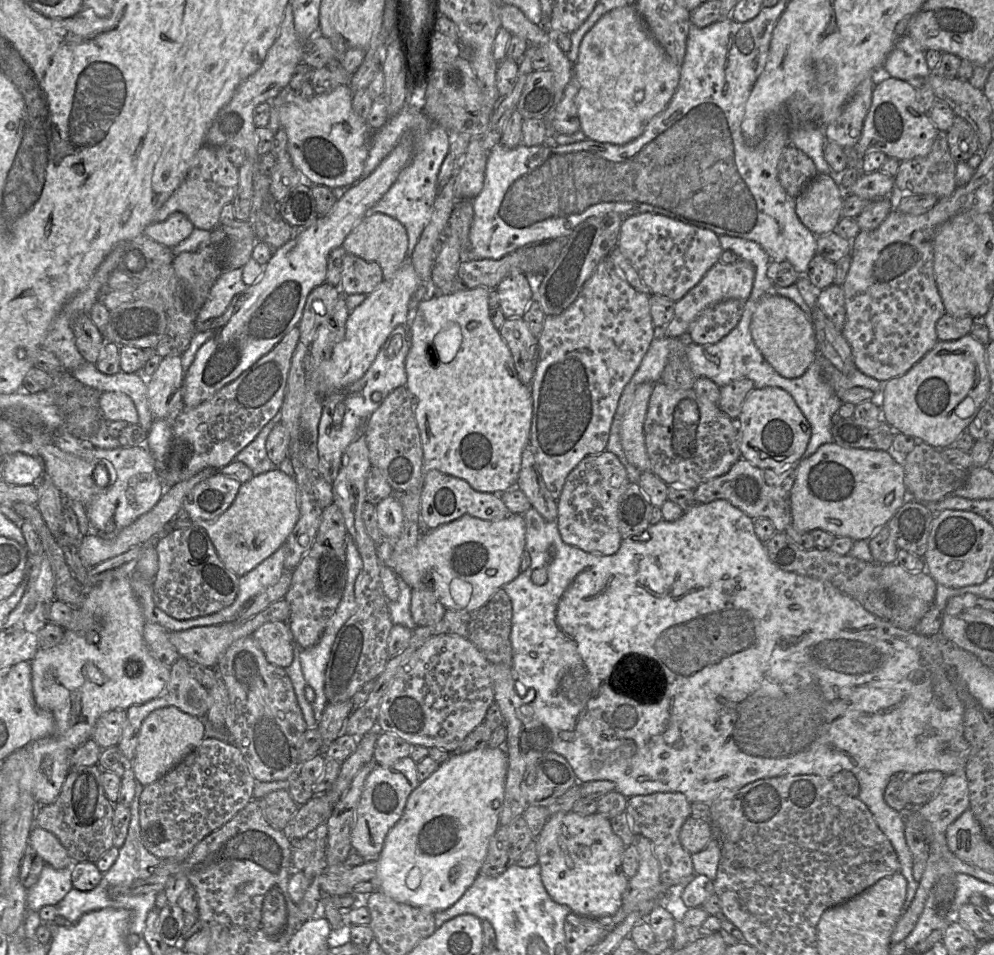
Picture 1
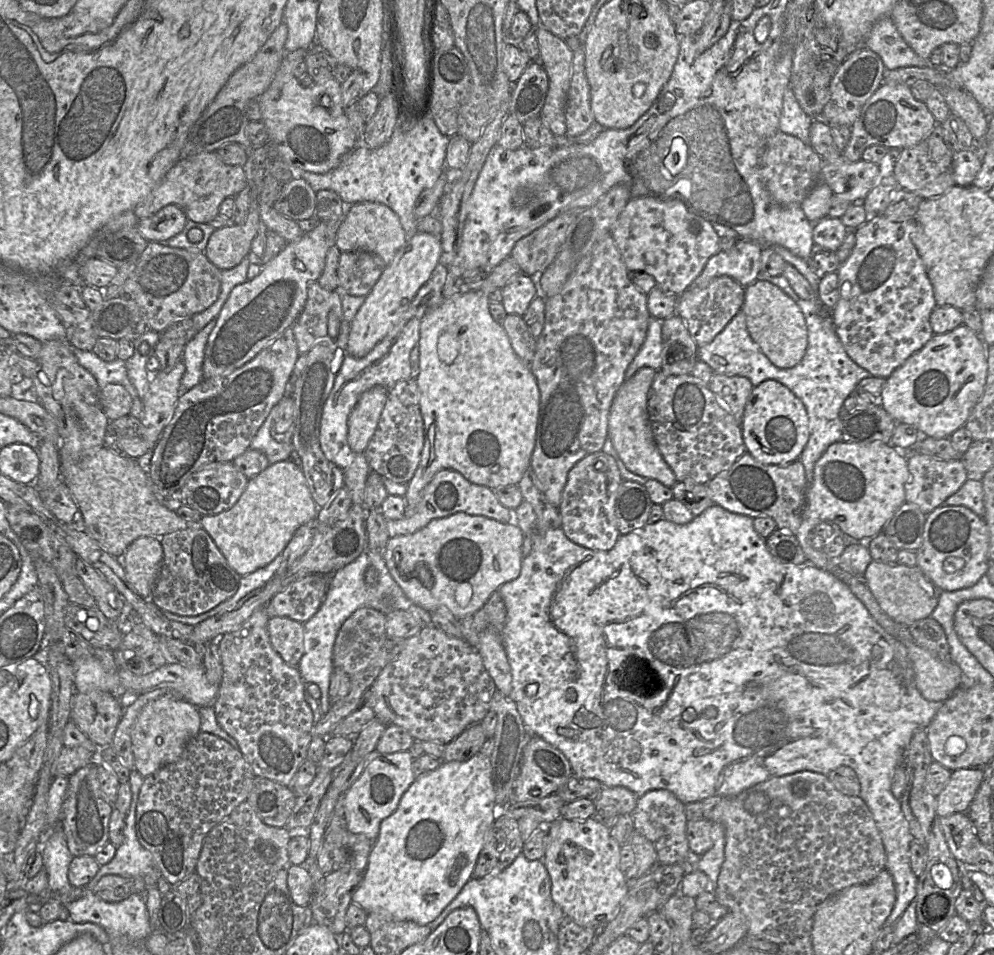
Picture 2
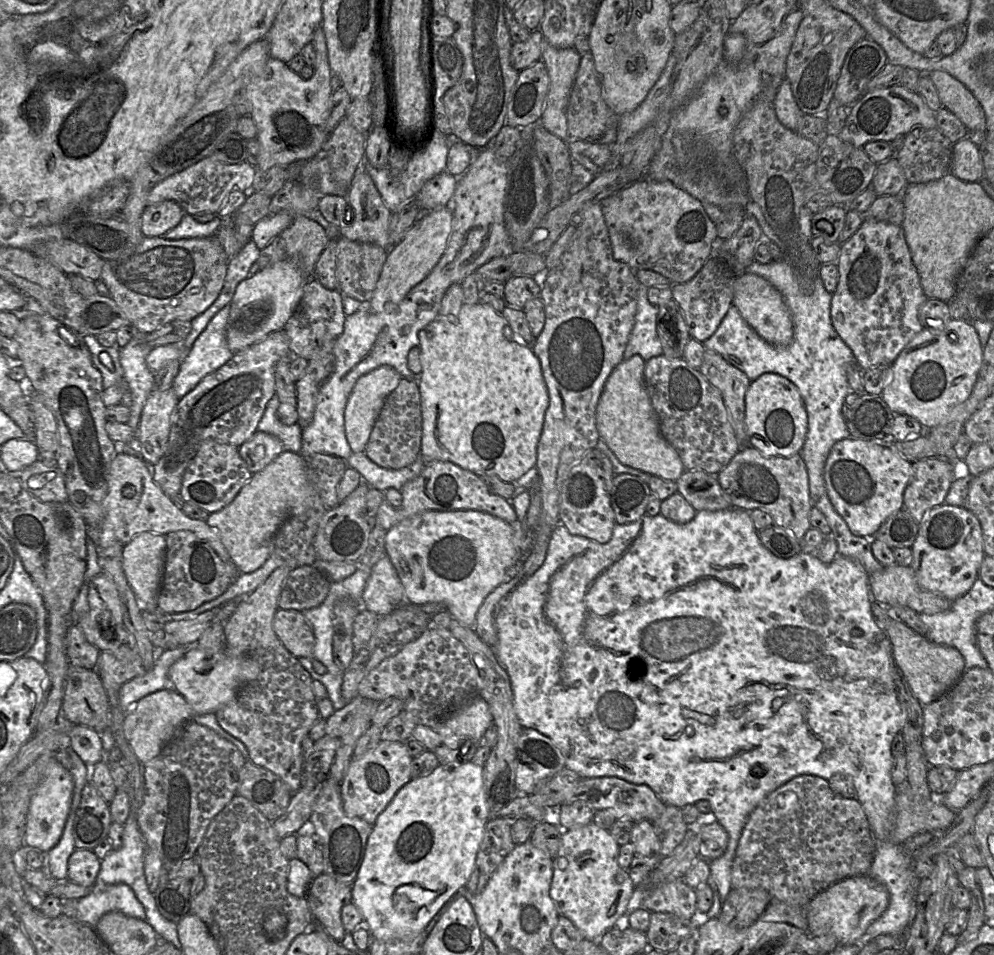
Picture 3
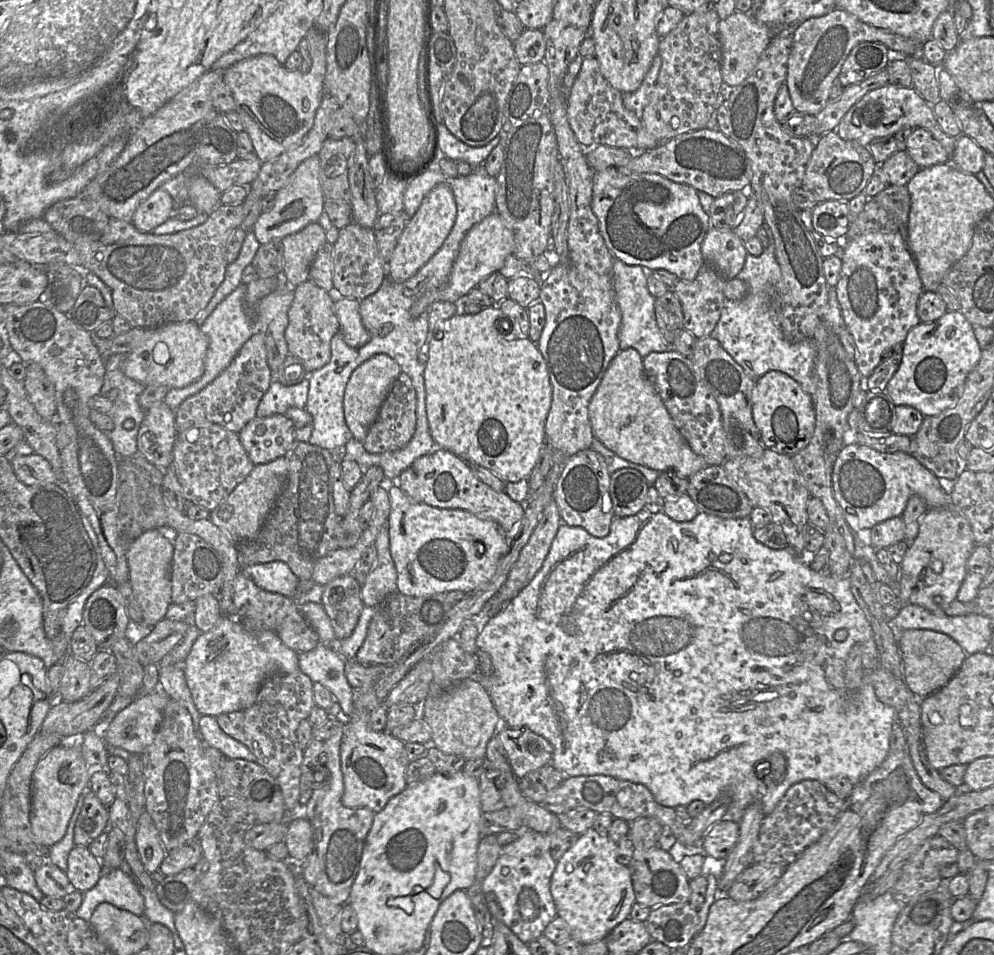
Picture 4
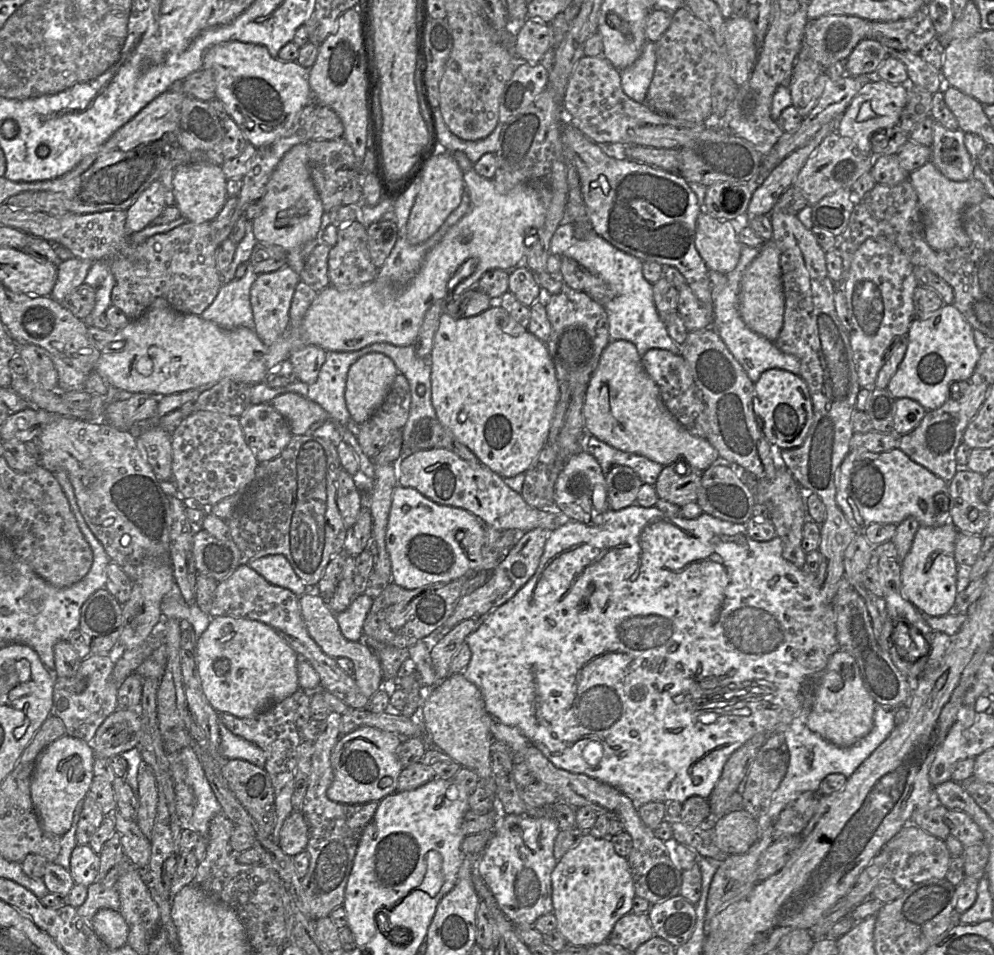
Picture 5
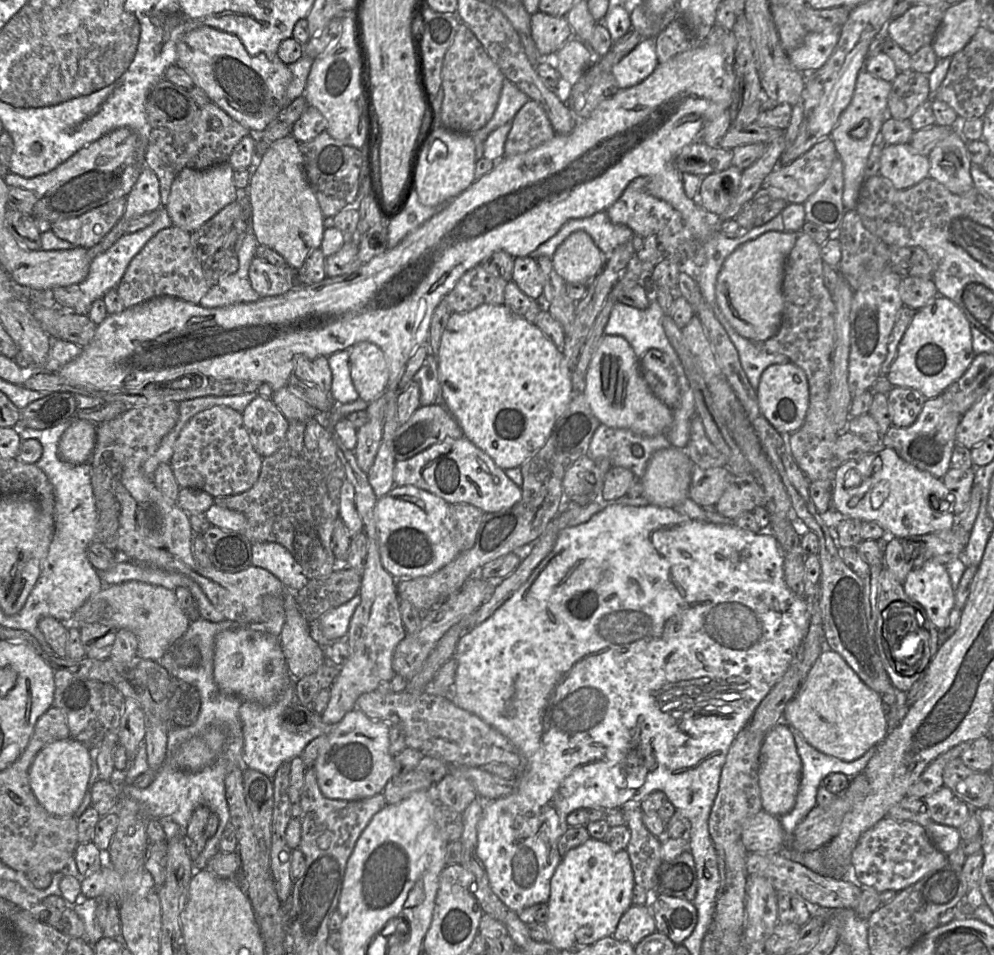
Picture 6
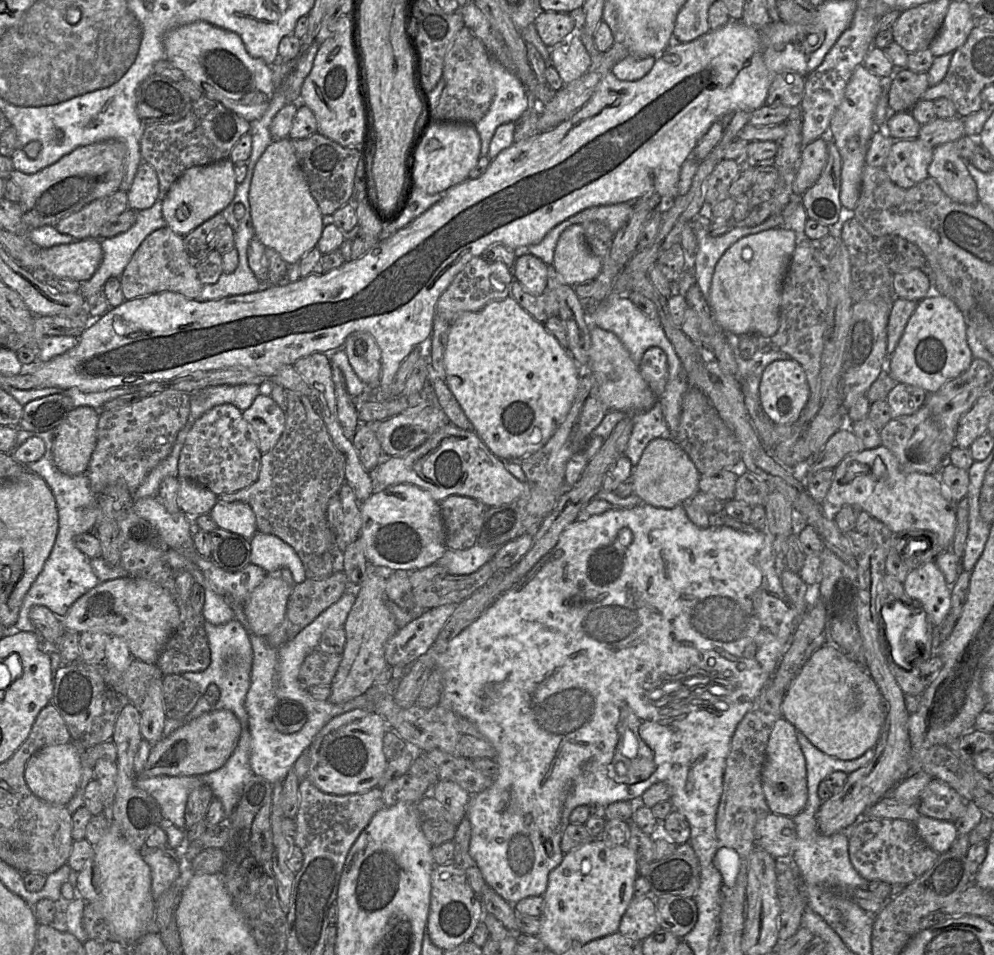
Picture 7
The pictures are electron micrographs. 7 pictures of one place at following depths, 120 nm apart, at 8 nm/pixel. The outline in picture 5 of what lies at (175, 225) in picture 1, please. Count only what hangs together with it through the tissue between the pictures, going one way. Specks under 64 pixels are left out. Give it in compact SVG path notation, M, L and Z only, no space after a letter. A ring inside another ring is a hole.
M156 180L126 210L125 227L128 234L145 229L162 213L166 206L164 191L160 180Z

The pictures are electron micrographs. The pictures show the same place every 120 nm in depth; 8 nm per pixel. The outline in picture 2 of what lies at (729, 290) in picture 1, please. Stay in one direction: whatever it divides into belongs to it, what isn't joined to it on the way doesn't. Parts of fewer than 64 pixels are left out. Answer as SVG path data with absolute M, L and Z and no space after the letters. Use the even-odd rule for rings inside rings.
M739 239L733 248L720 250L707 261L700 275L688 288L705 287L713 278L730 276L746 287L757 280L761 271L762 245L749 239Z

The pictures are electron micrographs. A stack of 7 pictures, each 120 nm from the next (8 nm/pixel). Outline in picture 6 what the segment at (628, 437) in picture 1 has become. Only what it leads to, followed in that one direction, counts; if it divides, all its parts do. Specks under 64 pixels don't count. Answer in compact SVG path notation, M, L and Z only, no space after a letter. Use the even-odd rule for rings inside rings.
M603 335L586 373L585 397L602 424L625 428L642 436L666 434L673 423L673 411L651 390L641 373L639 358L622 336Z

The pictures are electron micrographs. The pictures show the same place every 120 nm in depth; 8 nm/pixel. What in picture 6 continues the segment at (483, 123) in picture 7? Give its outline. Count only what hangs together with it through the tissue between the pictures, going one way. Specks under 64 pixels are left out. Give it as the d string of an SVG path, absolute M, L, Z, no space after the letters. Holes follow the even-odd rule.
M506 78L504 79L498 105L492 118L481 129L473 133L466 133L471 135L474 141L476 161L484 157L484 142L489 134L499 126L512 121L520 108L529 99L514 83Z

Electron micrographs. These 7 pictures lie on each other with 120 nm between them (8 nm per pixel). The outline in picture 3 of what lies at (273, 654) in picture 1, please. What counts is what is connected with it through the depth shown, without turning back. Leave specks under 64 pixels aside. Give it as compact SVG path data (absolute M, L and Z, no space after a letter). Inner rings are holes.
M278 609L273 620L273 629L294 657L311 657L315 636L303 612Z

